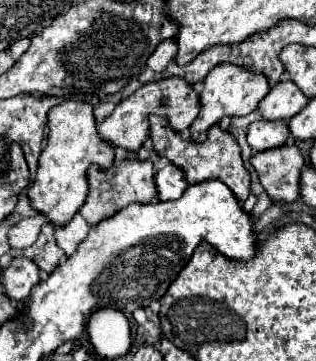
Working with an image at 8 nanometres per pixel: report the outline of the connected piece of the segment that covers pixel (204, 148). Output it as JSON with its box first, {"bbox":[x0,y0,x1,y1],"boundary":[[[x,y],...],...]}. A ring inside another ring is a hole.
{"bbox":[151,115,249,201],"boundary":[[[151,115],[151,139],[153,147],[161,157],[167,157],[171,163],[179,165],[185,171],[185,177],[189,183],[201,183],[207,179],[219,179],[223,181],[239,201],[245,201],[249,197],[249,173],[243,167],[240,148],[235,137],[229,131],[223,131],[219,125],[213,125],[209,129],[209,135],[203,143],[197,143],[193,139],[185,139],[179,131],[171,129],[169,121],[159,115]]]}

